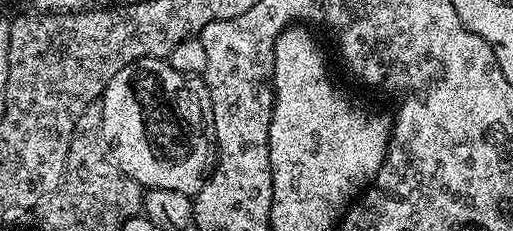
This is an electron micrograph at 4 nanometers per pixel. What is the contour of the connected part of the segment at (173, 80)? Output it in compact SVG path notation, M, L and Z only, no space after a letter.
M145 56L122 68L109 81L101 99L104 106L101 135L121 171L135 179L144 190L177 190L194 197L203 189L217 145L211 97L205 94L198 79L183 77L166 59Z

